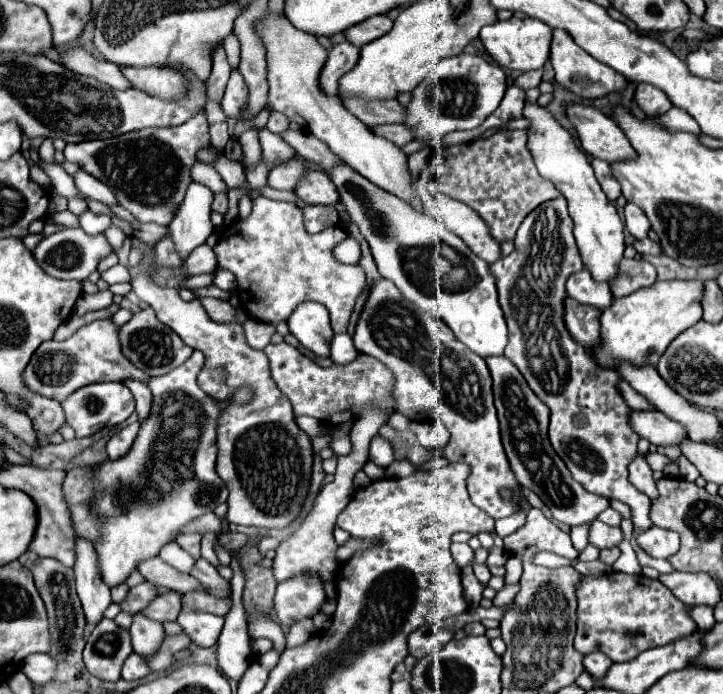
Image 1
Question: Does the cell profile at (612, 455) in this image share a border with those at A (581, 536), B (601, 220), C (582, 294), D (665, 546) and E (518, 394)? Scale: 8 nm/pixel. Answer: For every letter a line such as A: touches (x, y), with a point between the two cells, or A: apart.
A: apart
B: touches (573, 230)
C: touches (569, 277)
D: touches (644, 531)
E: touches (562, 458)

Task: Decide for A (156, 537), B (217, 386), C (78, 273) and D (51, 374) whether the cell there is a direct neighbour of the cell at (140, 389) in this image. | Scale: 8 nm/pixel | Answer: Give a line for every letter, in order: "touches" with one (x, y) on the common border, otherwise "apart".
A: touches (151, 404)
B: apart
C: apart
D: touches (136, 379)

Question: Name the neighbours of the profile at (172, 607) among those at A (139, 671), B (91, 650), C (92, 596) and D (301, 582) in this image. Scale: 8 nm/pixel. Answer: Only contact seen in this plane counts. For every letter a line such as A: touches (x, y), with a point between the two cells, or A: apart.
A: apart
B: apart
C: apart
D: apart

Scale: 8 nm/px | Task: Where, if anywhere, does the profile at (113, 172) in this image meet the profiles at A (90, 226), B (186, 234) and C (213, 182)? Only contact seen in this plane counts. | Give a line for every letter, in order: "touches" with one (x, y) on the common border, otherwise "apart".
A: apart
B: touches (180, 204)
C: touches (190, 172)

